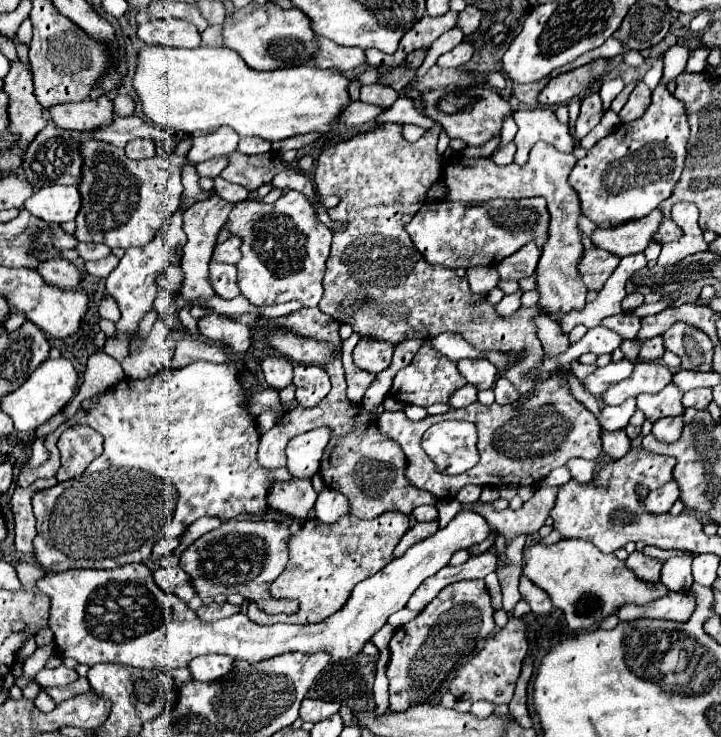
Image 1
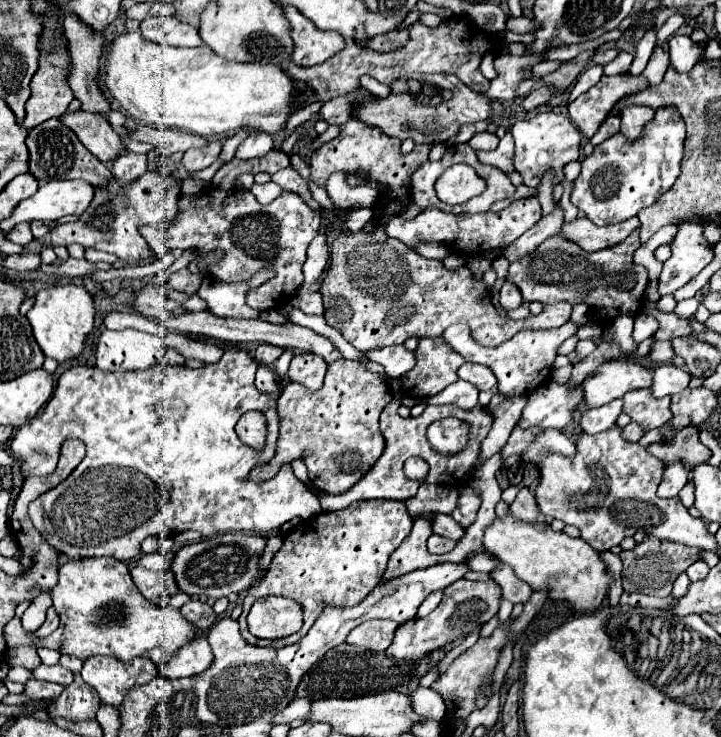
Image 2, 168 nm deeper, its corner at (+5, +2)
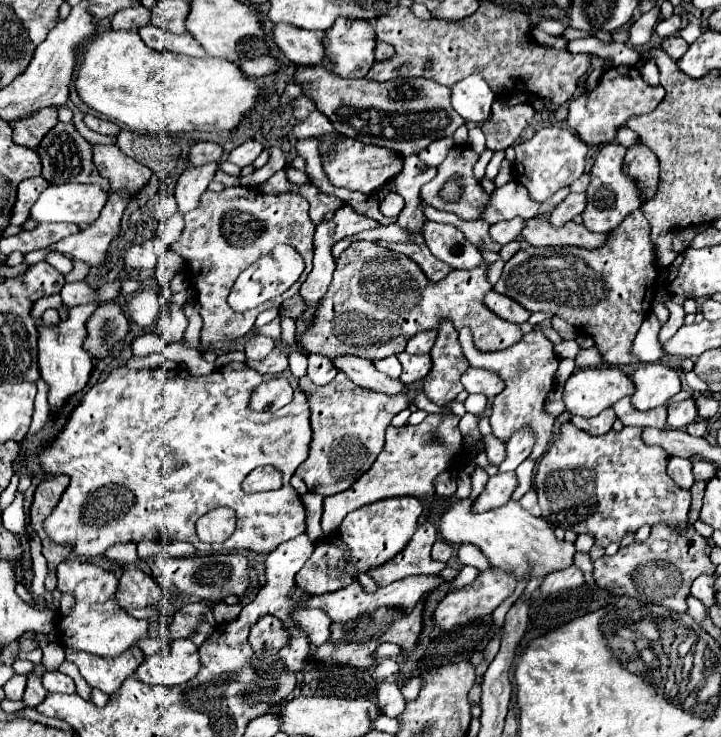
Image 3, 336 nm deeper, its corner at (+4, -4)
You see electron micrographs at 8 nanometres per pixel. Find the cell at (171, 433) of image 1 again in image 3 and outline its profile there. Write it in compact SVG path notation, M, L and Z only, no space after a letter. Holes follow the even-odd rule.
M228 363L204 377L190 375L184 367L160 367L148 371L130 371L126 367L118 367L112 371L106 381L100 381L86 391L82 403L72 411L64 431L40 453L44 471L64 473L70 477L70 485L64 491L60 503L44 521L50 539L72 545L72 553L80 557L102 555L114 543L138 543L146 539L162 543L188 541L202 555L210 555L238 549L272 553L280 543L304 533L306 511L298 493L290 485L290 477L308 457L308 445L312 437L310 409L298 379L288 369L283 372L283 377L294 387L294 399L276 413L256 413L248 407L248 399L254 387L268 379L268 375L250 369L246 363ZM166 461L182 461L186 465L172 473L164 473L162 467ZM260 465L284 469L284 485L280 491L256 495L242 491L240 483L244 477ZM216 507L234 509L238 525L230 539L208 545L198 539L196 521Z

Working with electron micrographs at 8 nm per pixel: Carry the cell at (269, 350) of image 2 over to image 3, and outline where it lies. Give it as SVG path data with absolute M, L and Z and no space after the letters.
M250 335L244 343L244 353L248 359L264 359L274 349L274 339L264 335Z

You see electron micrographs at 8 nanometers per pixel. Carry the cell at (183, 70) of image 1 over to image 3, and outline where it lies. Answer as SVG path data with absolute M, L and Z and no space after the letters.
M104 31L92 41L82 45L80 69L76 73L76 93L78 97L96 113L120 121L136 133L188 133L188 131L230 131L238 127L244 113L256 105L260 89L252 79L246 79L242 71L226 59L194 59L188 55L160 53L144 45L136 31Z

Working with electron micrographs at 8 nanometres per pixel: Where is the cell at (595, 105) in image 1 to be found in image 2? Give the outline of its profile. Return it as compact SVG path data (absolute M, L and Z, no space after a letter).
M603 75L597 85L593 85L589 91L579 95L573 103L569 103L569 107L567 107L569 119L577 125L577 129L585 137L591 137L599 129L599 125L605 121L605 117L609 115L609 111L617 99L621 99L623 95L627 95L631 91L647 89L647 87L649 85L643 75L637 75L637 77Z

